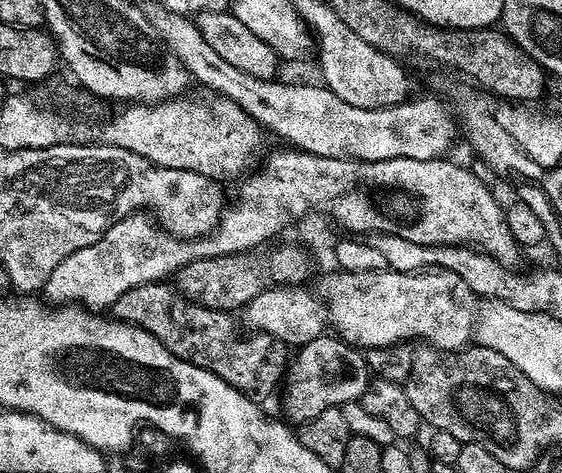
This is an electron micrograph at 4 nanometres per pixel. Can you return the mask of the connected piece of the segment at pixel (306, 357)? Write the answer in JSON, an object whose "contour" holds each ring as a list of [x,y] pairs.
{"contour":[[[324,333],[294,352],[289,379],[290,375],[285,419],[288,424],[302,425],[321,417],[325,409],[341,409],[347,403],[360,402],[369,382],[369,363],[360,348],[352,347],[334,334]]]}

